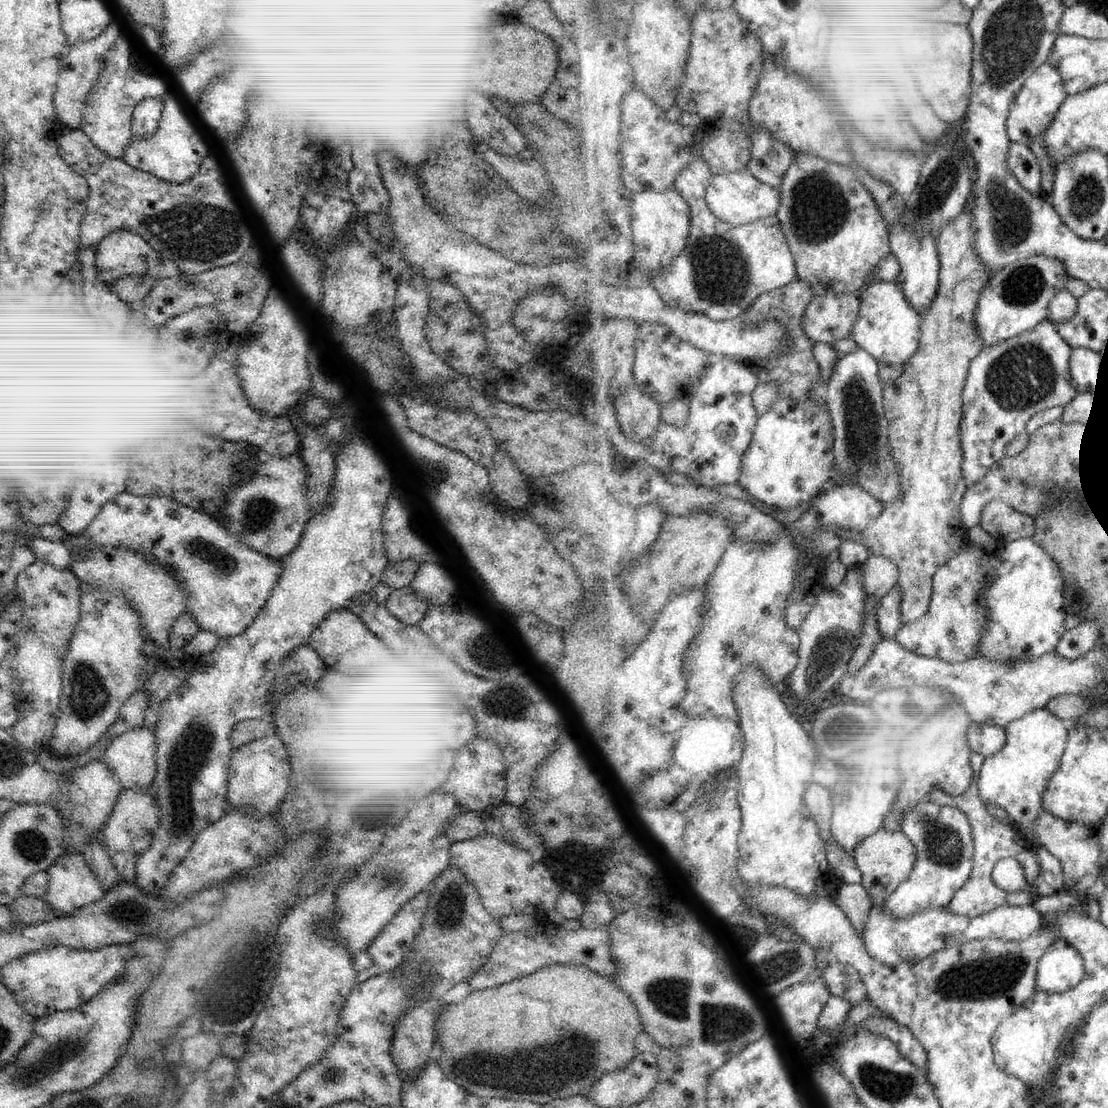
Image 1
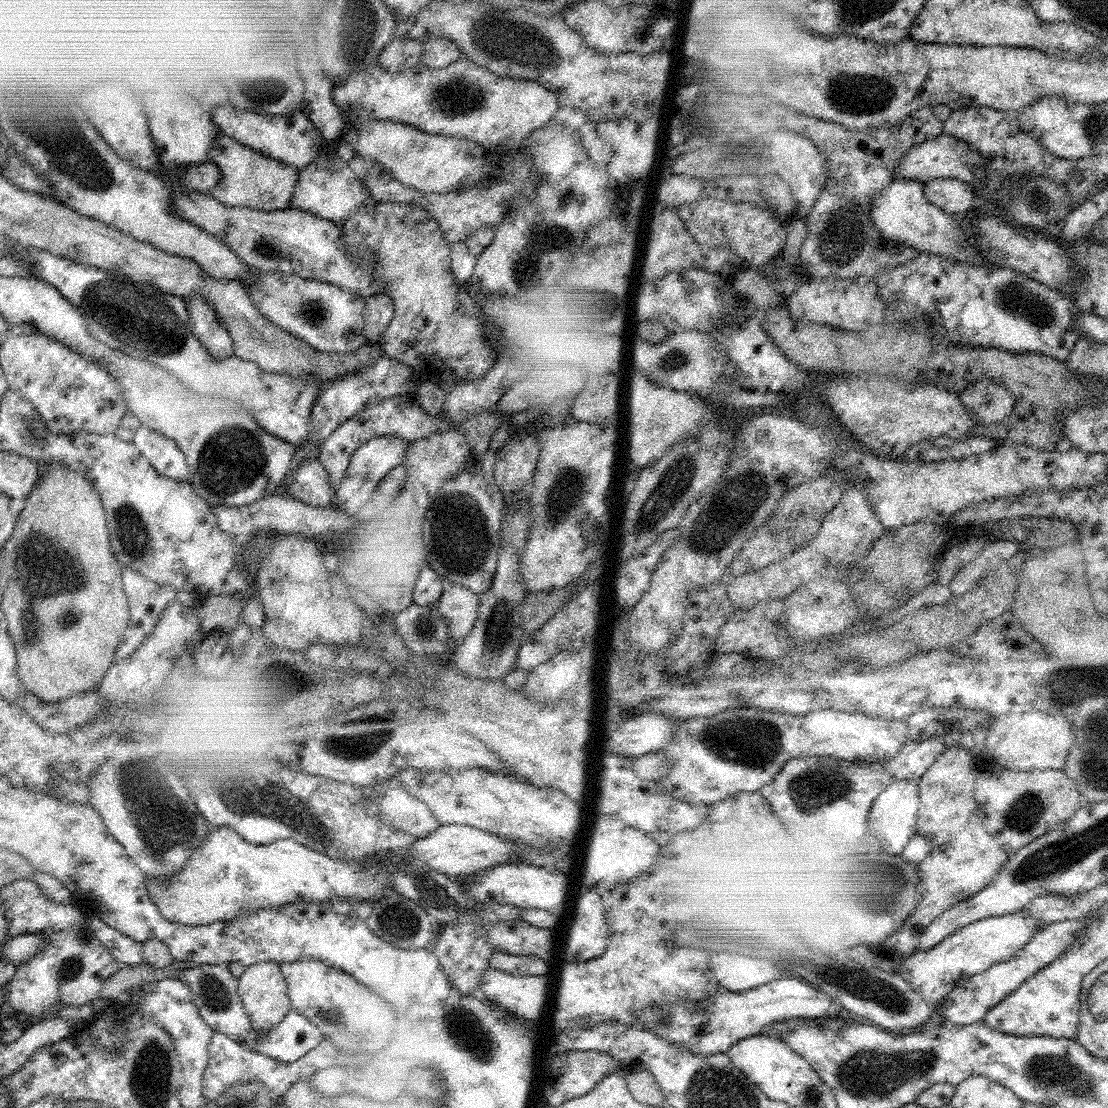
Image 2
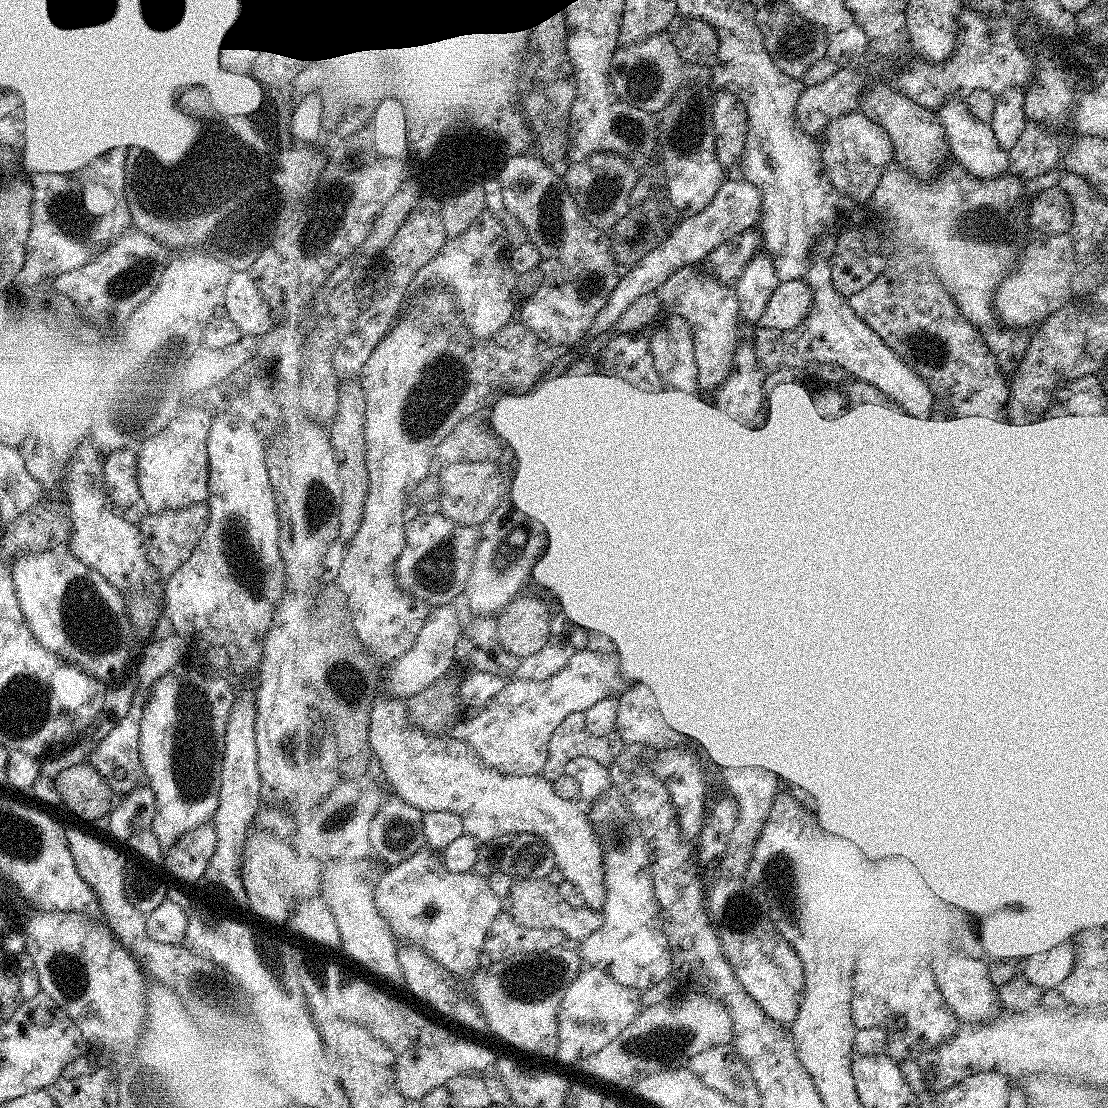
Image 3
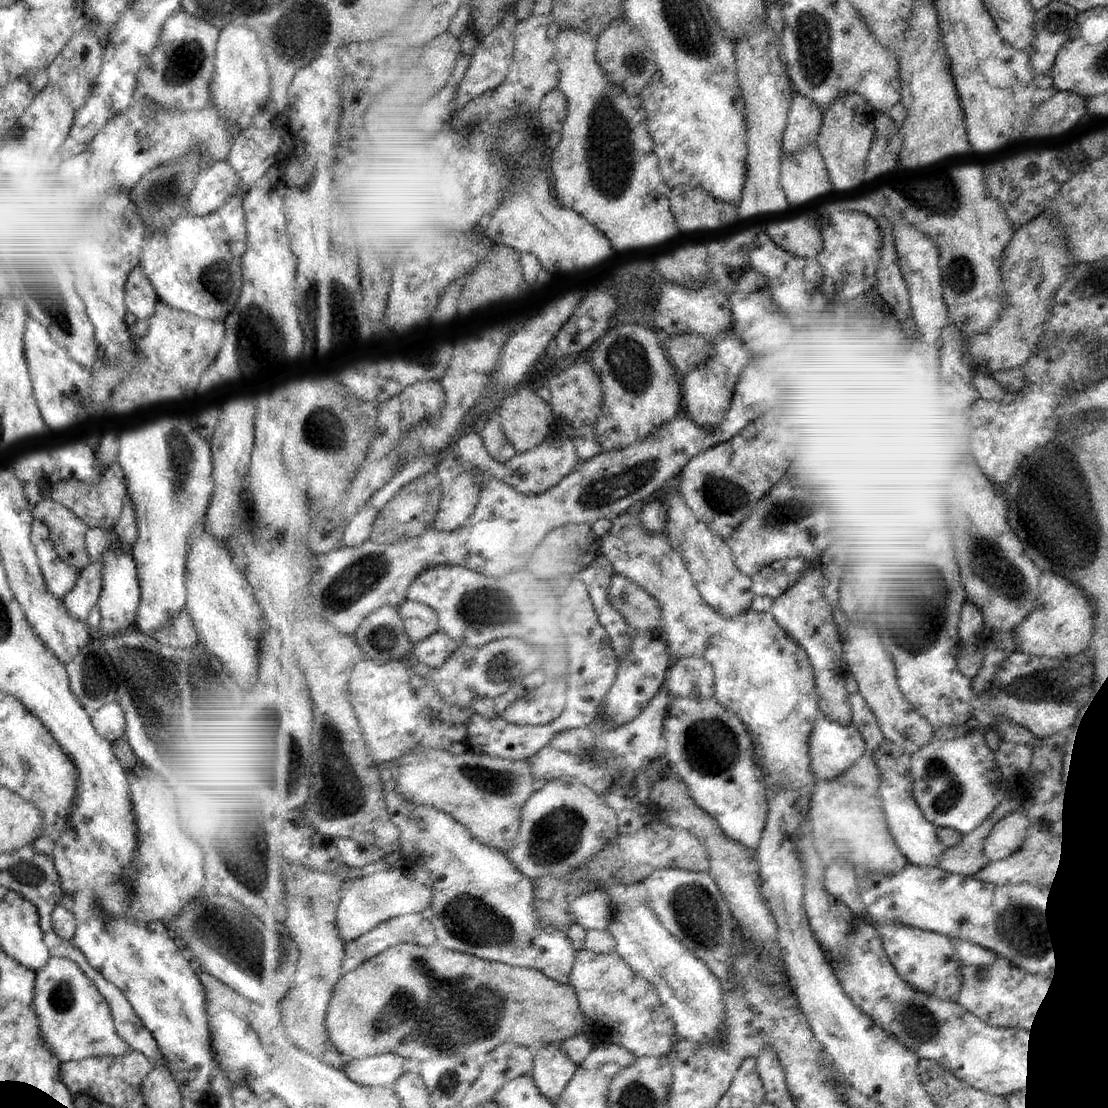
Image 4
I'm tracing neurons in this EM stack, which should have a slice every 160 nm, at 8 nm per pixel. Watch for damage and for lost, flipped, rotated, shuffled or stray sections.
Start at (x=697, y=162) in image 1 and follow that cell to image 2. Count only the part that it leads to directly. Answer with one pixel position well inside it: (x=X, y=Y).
(x=822, y=801)

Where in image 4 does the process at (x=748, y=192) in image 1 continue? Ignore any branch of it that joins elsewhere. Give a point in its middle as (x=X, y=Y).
(x=219, y=182)

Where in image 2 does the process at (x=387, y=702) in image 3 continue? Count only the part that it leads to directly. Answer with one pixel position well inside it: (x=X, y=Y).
(x=459, y=536)

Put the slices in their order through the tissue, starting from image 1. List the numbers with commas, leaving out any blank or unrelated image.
1, 2, 4, 3

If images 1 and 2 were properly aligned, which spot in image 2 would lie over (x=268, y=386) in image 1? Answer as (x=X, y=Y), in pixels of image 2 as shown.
(x=675, y=312)

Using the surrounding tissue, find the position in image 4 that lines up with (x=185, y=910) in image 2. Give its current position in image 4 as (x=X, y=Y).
(x=106, y=894)

